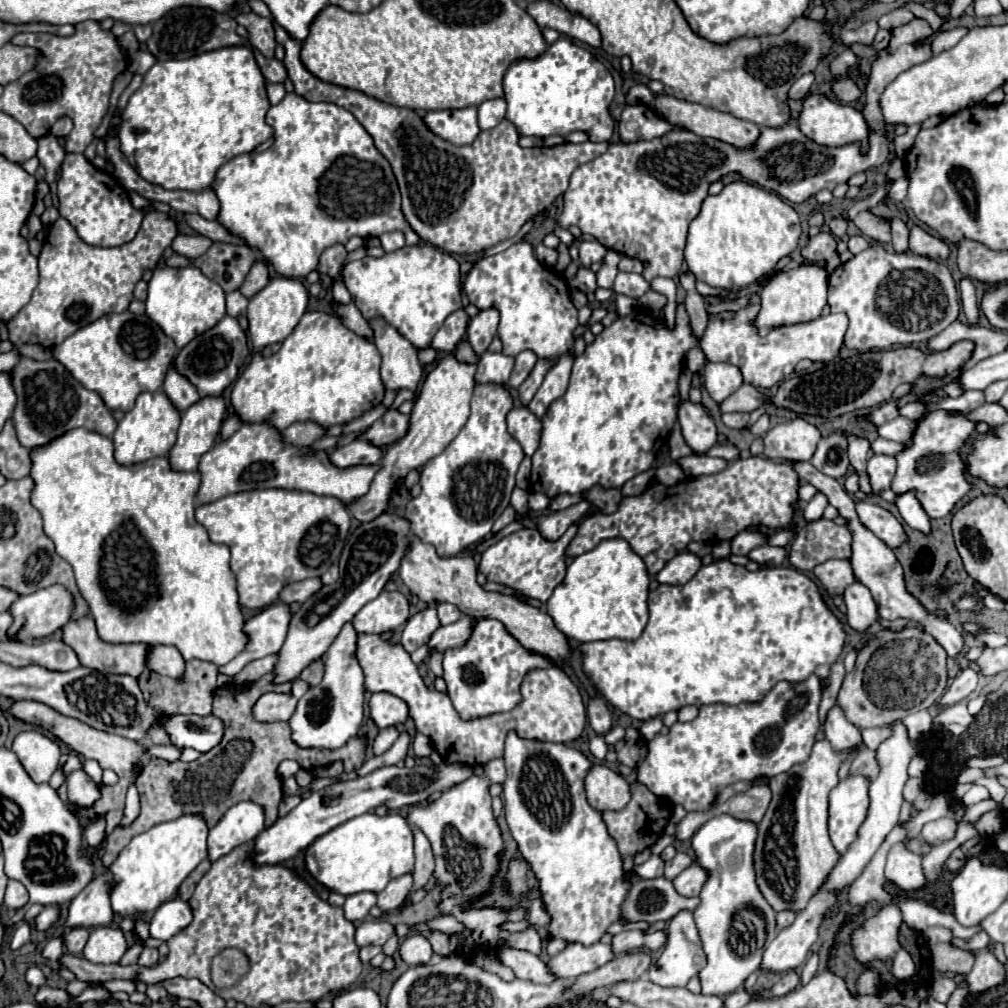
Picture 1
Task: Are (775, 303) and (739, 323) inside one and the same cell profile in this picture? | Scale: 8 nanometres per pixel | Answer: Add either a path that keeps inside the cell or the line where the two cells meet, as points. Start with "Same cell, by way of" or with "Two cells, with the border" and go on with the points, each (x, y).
Two cells, with the border (760, 303), (761, 308), (755, 321), (755, 325), (760, 329), (760, 334), (767, 334), (773, 327), (812, 321), (824, 314)

